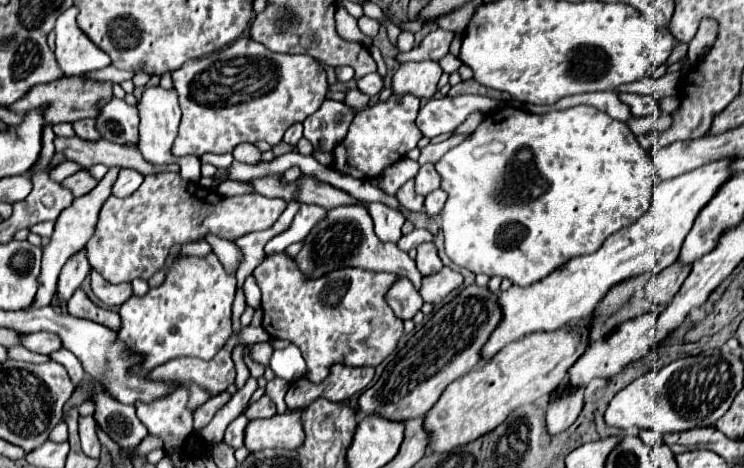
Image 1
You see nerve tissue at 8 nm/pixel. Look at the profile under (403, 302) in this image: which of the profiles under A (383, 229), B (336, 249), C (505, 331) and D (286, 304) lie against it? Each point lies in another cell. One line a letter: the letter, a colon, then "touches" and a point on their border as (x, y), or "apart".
A: apart
B: touches (410, 281)
C: apart
D: touches (389, 305)

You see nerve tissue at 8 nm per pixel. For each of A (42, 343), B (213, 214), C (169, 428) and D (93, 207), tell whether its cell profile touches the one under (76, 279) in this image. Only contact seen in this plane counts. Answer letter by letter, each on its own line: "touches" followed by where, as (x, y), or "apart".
A: apart
B: touches (87, 259)
C: apart
D: touches (63, 267)

